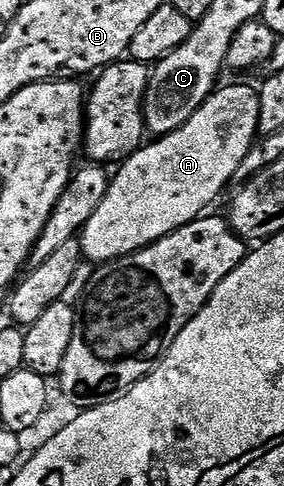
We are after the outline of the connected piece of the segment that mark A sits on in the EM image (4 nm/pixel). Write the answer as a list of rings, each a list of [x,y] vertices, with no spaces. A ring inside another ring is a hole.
[[[224,85],[211,93],[208,100],[196,111],[196,115],[192,115],[192,119],[184,123],[184,127],[174,133],[159,136],[154,142],[151,140],[143,144],[138,152],[117,166],[118,174],[115,172],[110,178],[104,203],[96,207],[96,215],[88,219],[80,234],[82,256],[87,262],[105,263],[115,261],[117,257],[127,257],[137,249],[143,249],[161,237],[174,233],[181,225],[197,221],[209,210],[206,208],[225,191],[226,184],[234,181],[240,163],[244,163],[248,151],[259,136],[260,103],[255,86]]]

